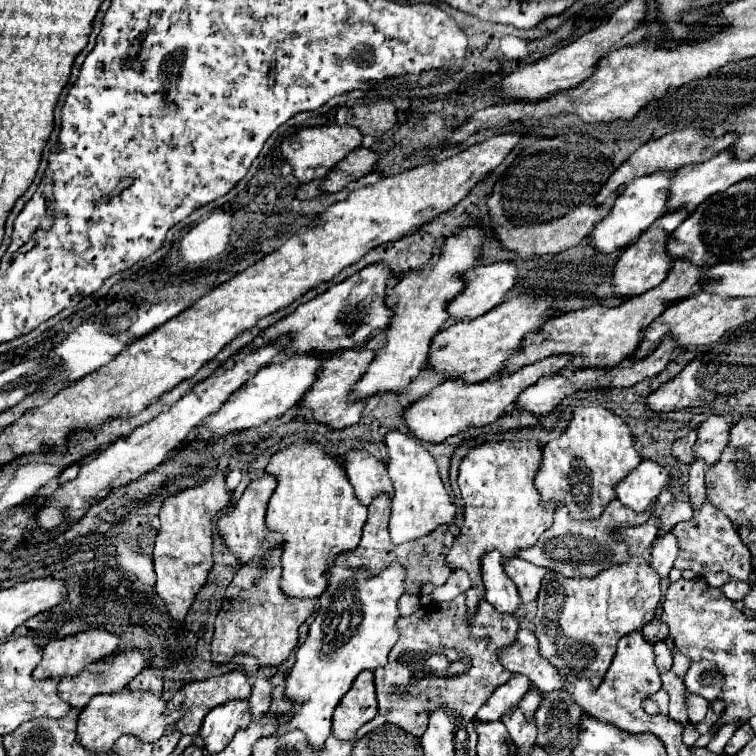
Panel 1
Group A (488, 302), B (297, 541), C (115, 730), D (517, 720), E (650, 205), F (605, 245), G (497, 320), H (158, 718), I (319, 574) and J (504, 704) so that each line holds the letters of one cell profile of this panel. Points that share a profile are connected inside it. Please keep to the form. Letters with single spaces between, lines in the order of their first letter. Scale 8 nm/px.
A
B I
C H
D
E F
G
J

